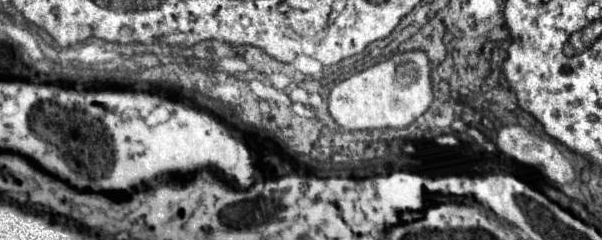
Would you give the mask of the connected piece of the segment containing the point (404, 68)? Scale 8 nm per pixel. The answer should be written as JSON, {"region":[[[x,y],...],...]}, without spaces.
{"region":[[[410,50],[374,64],[342,82],[338,82],[328,96],[328,110],[336,124],[344,130],[386,130],[406,128],[422,116],[434,102],[432,64],[426,52]]]}

